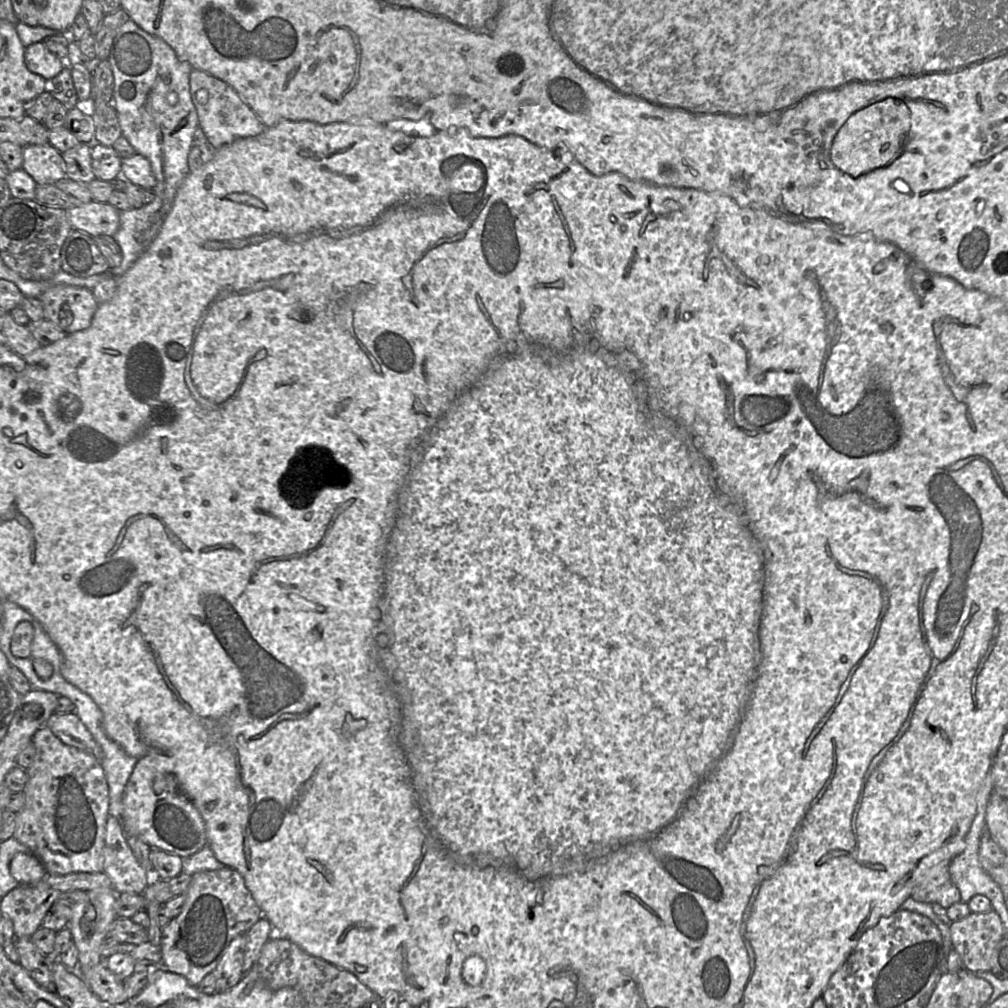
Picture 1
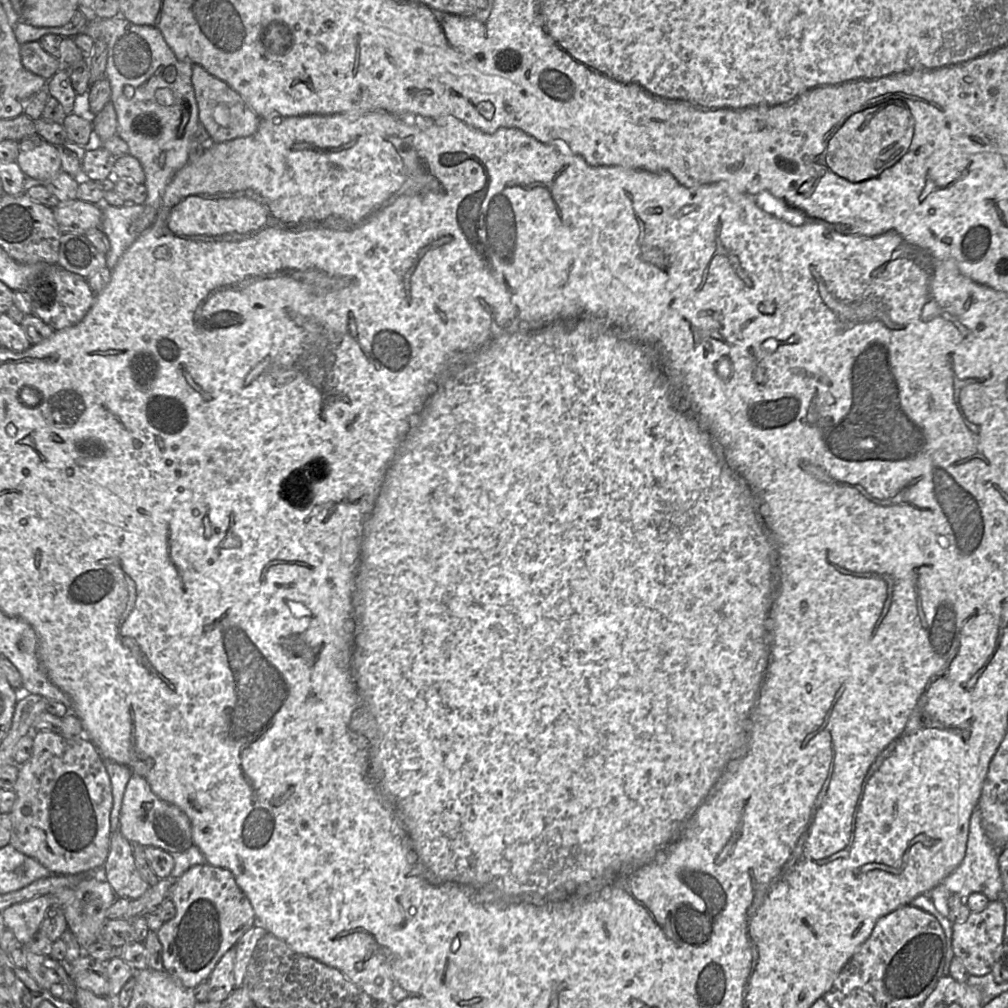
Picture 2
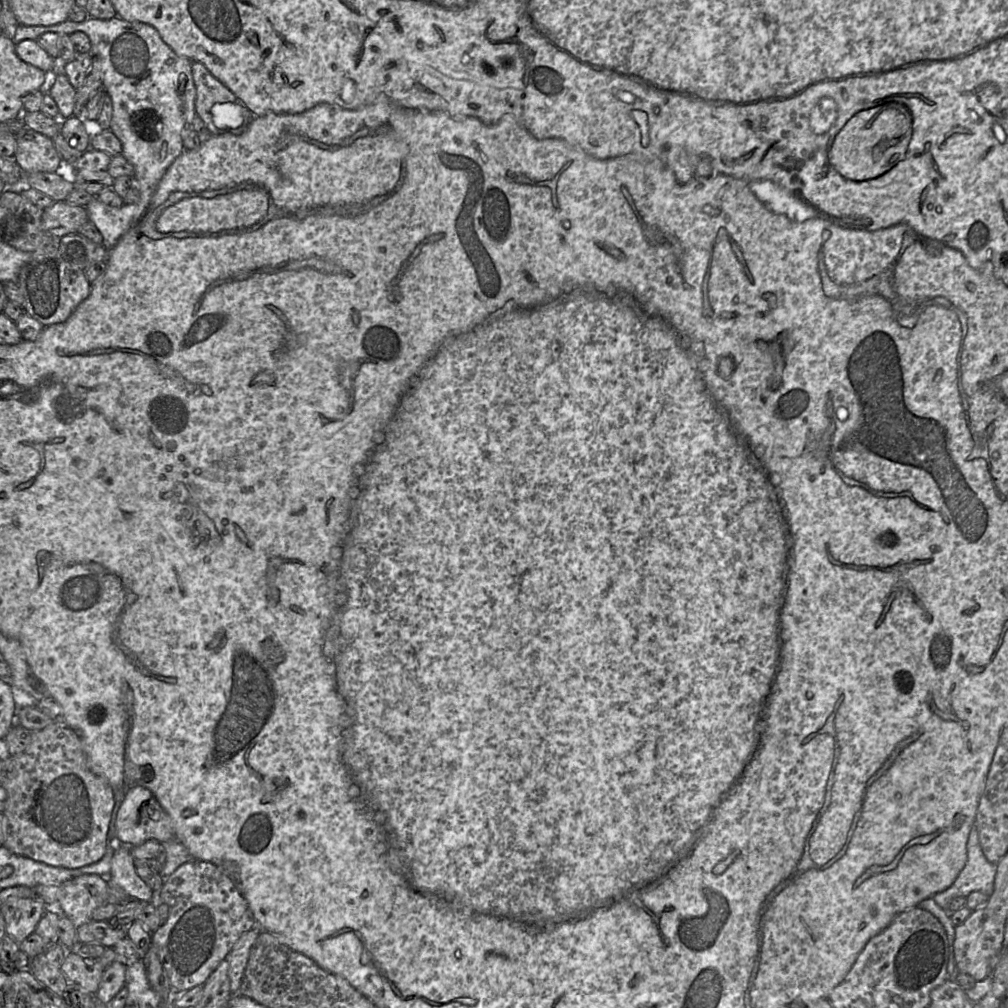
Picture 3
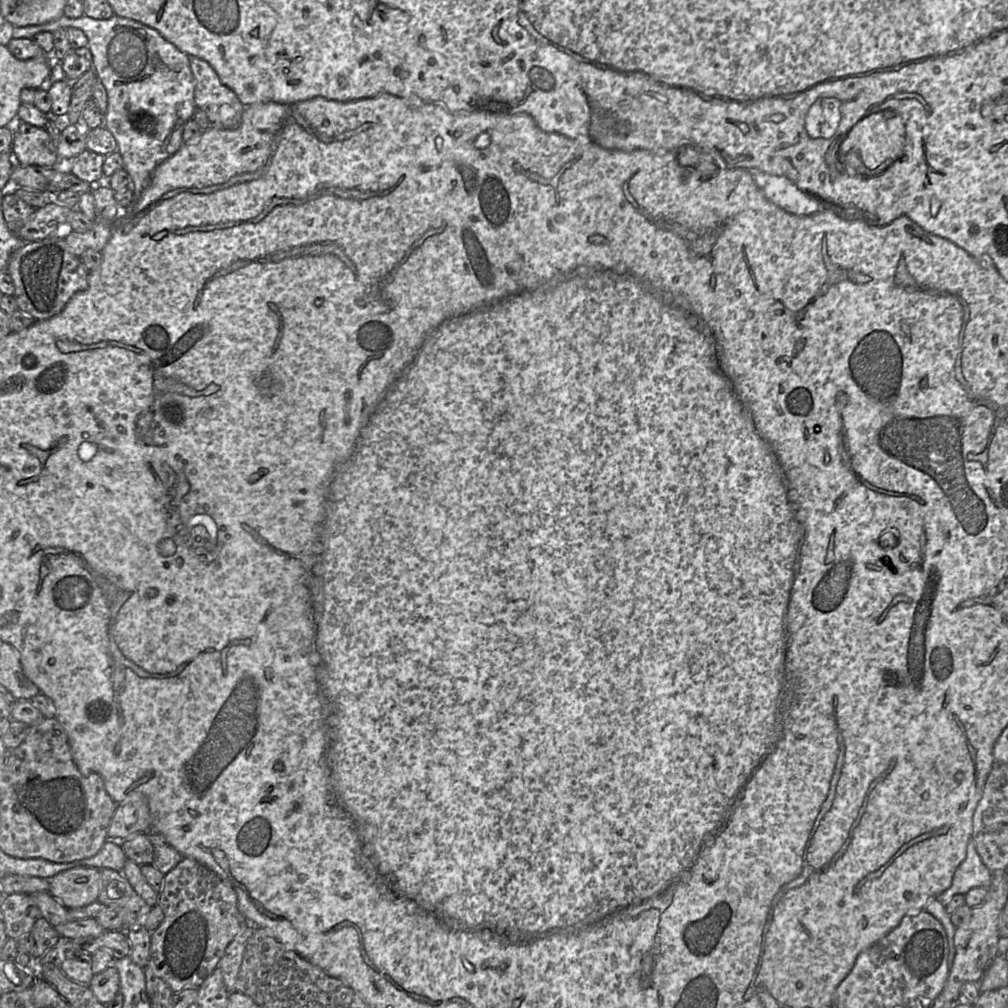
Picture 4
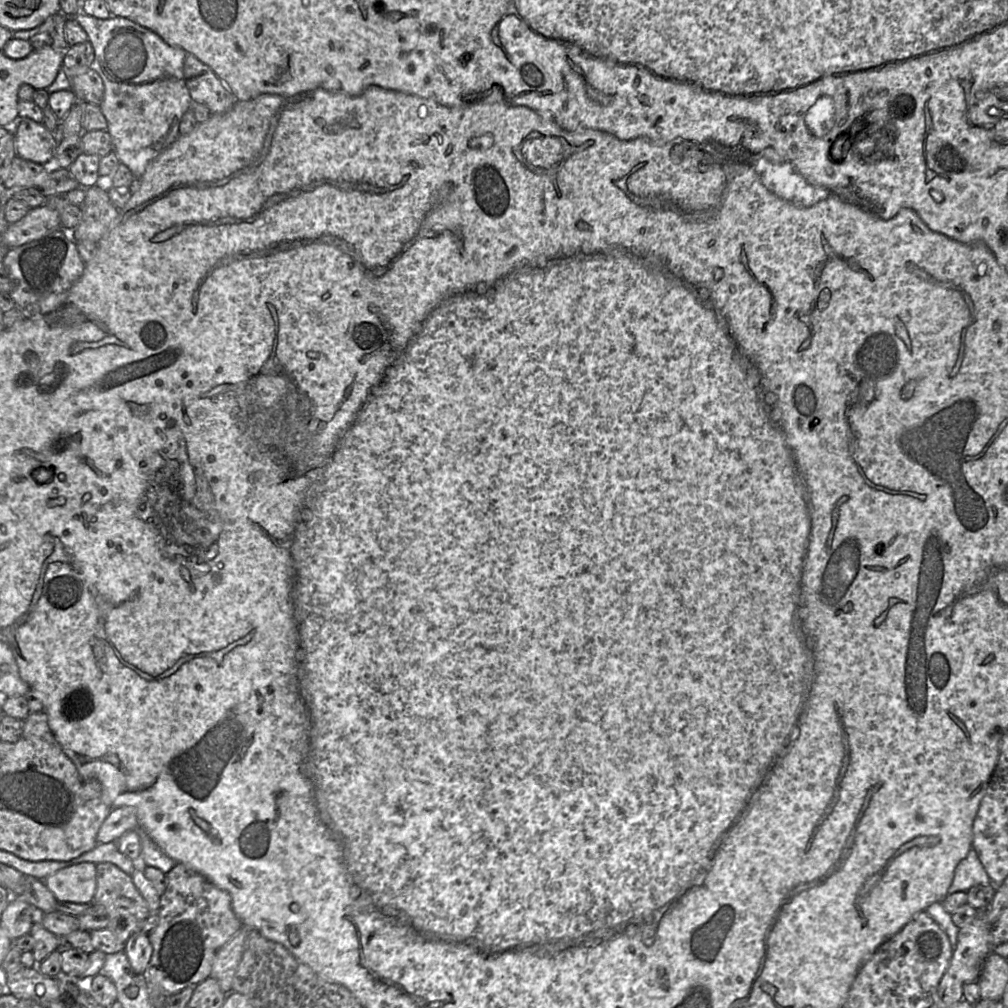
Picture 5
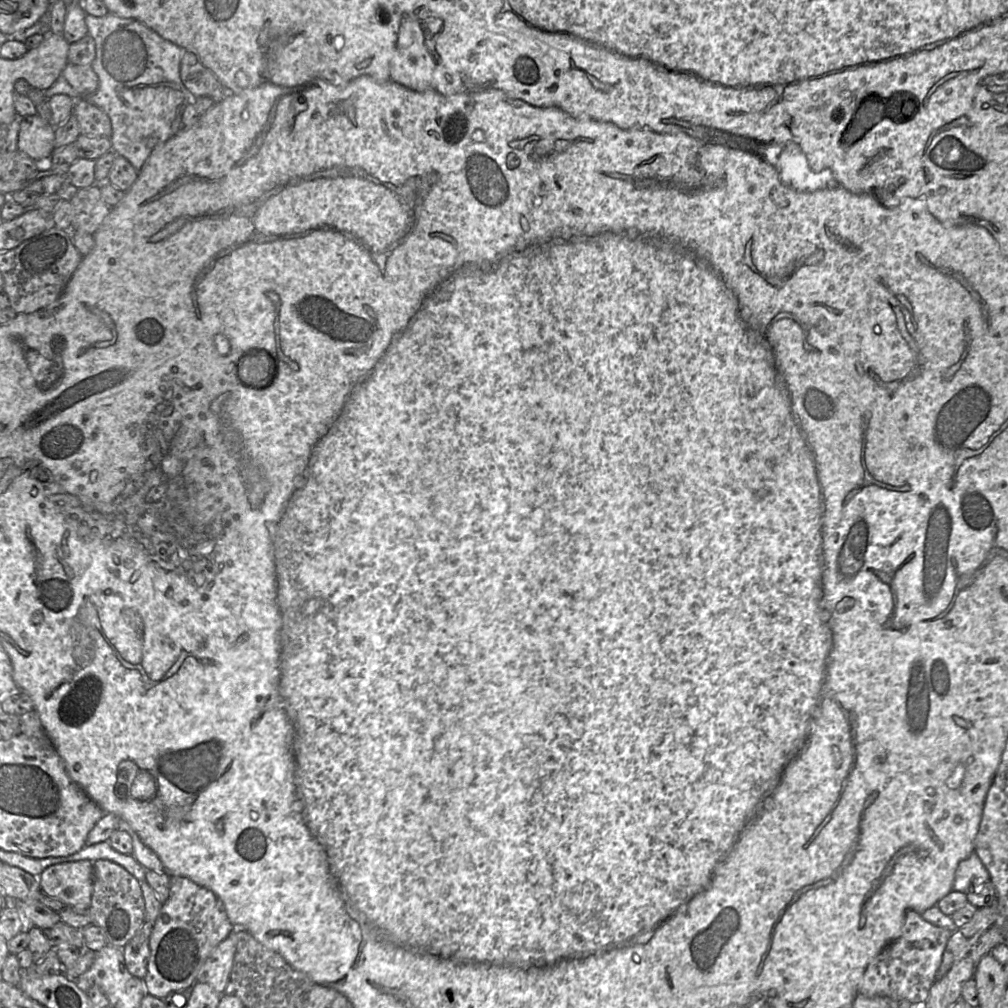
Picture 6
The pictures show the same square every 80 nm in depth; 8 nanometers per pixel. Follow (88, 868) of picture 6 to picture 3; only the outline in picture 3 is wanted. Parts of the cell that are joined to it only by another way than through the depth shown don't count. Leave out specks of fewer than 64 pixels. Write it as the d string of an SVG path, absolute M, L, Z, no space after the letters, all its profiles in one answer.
M84 874L62 884L60 911L77 928L92 921L94 910L106 903L107 877Z

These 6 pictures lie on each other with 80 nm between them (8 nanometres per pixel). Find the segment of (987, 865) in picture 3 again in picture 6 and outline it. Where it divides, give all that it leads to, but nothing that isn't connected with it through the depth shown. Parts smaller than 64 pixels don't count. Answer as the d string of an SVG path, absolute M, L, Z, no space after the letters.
M970 852L956 867L951 889L969 892L972 888L985 884L990 875L979 856Z

